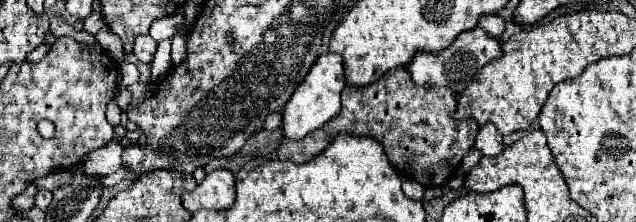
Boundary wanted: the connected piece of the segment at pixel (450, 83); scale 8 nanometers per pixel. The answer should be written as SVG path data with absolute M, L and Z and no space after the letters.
M476 27L472 31L460 33L460 37L456 37L456 41L448 49L444 49L444 53L418 53L408 65L408 71L416 85L424 85L424 87L440 85L460 95L476 79L476 73L480 73L480 69L496 57L502 57L500 41L484 33L484 29Z

